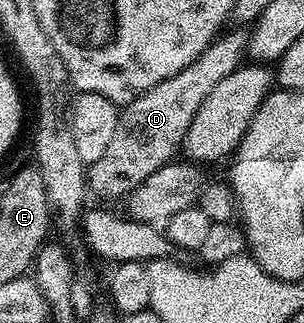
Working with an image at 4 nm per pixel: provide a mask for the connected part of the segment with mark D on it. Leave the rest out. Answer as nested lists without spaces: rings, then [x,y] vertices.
[[[242,28],[234,29],[238,30],[225,31],[215,38],[188,68],[156,83],[119,111],[109,145],[87,171],[87,183],[93,193],[104,198],[123,199],[179,153],[204,97],[224,76],[231,75],[243,63],[249,33]]]

